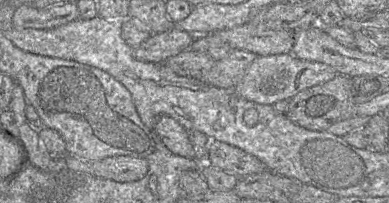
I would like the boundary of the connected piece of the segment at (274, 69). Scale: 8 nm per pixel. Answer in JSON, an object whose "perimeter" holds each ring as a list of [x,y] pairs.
{"perimeter":[[[291,53],[258,56],[234,88],[234,92],[246,100],[272,106],[278,101],[290,100],[305,89],[326,83],[336,75],[338,75],[337,72],[331,66],[319,62],[304,61]]]}

